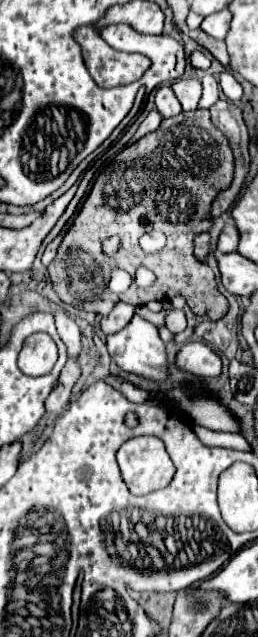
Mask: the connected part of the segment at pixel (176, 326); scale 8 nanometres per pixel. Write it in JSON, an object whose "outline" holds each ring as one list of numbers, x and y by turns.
{"outline":[[170,304,166,306,166,328,174,334,182,332,186,328,186,314,184,310,178,310,178,308,172,308]]}

